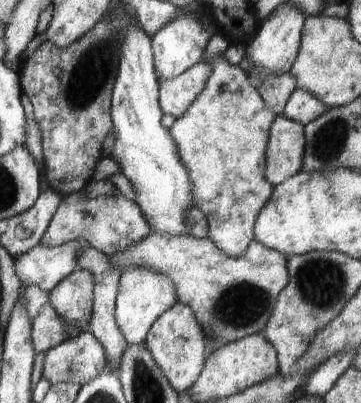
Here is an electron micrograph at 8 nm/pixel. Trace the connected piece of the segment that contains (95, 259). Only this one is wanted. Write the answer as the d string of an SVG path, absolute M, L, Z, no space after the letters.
M84 246L82 254L80 254L80 260L78 260L78 267L84 268L84 270L90 270L92 274L95 275L94 312L91 314L92 322L90 322L88 331L103 343L103 350L107 353L107 369L109 369L110 374L117 375L119 373L123 352L128 346L115 320L115 300L123 269L120 268L120 266L116 266L116 264L110 260L109 256L106 256L106 254L96 250L92 246Z

